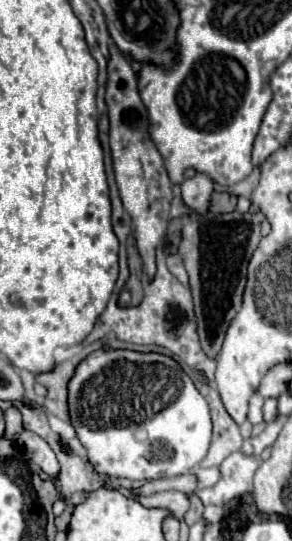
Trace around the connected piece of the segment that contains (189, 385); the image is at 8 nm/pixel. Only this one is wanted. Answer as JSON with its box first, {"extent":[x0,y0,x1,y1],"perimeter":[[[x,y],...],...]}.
{"extent":[67,350,211,480],"perimeter":[[[97,350],[79,362],[67,390],[71,424],[99,476],[129,480],[179,476],[207,454],[211,442],[207,400],[169,356]]]}

